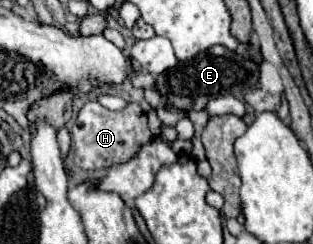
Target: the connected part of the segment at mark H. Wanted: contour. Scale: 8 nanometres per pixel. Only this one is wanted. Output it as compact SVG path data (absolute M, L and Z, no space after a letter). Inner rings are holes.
M87 102L71 128L75 164L83 170L99 170L111 164L125 162L127 158L131 158L131 154L135 154L139 142L147 142L147 138L153 138L153 134L147 126L147 114L137 104L129 104L127 108L113 112L99 102Z

